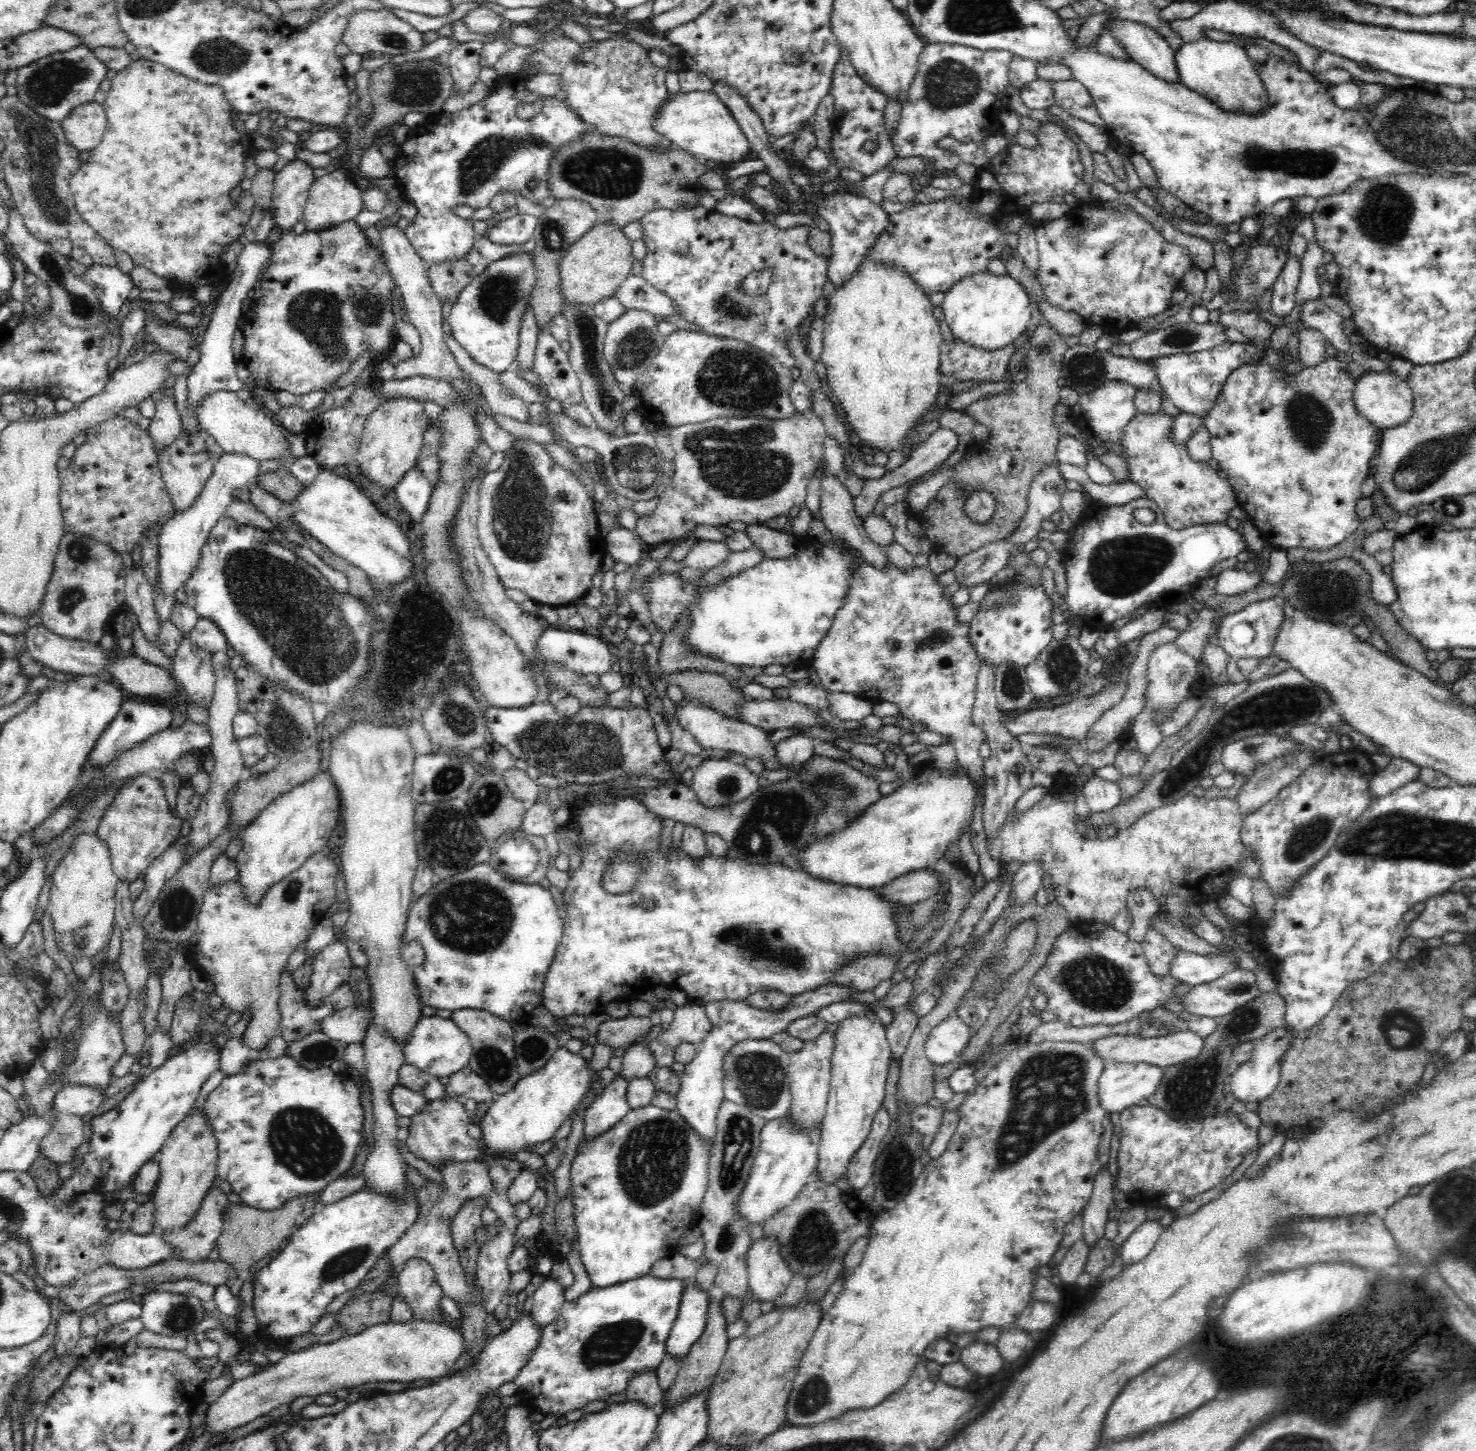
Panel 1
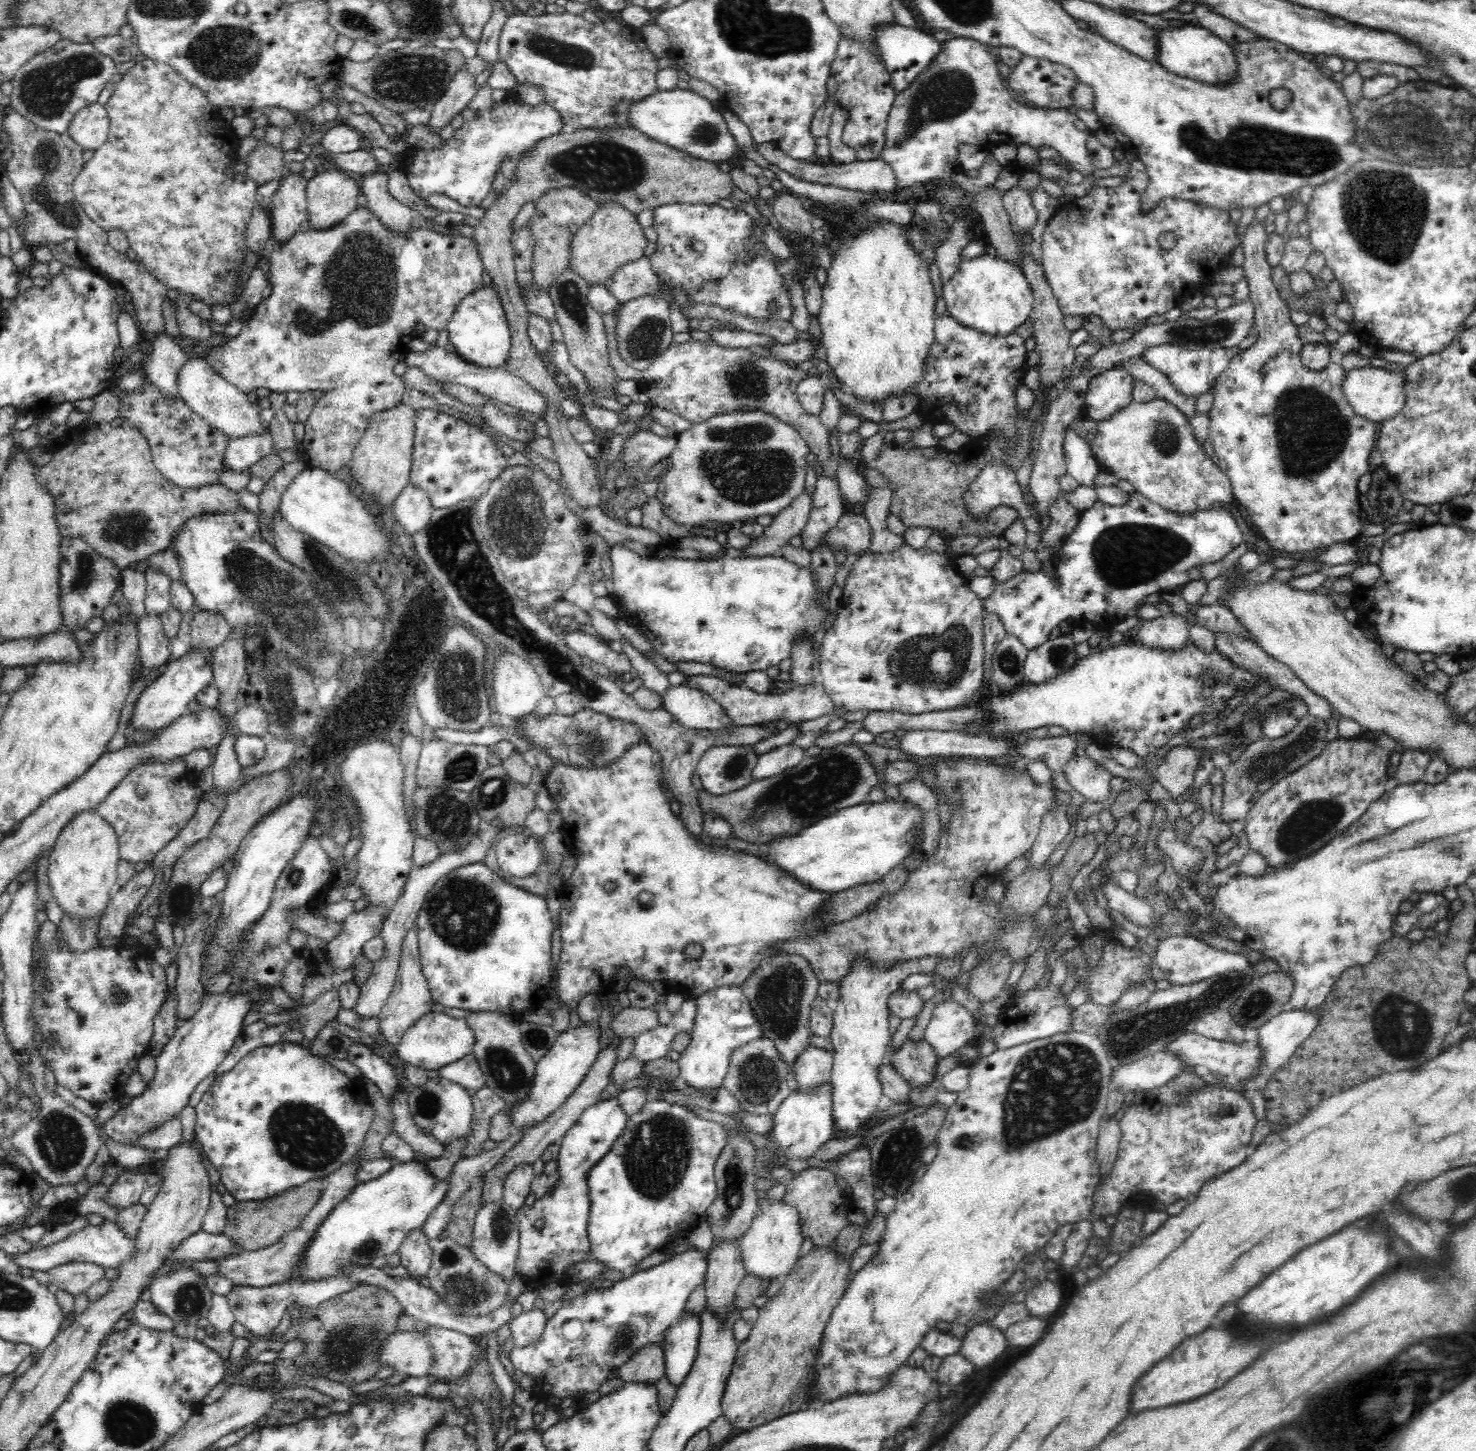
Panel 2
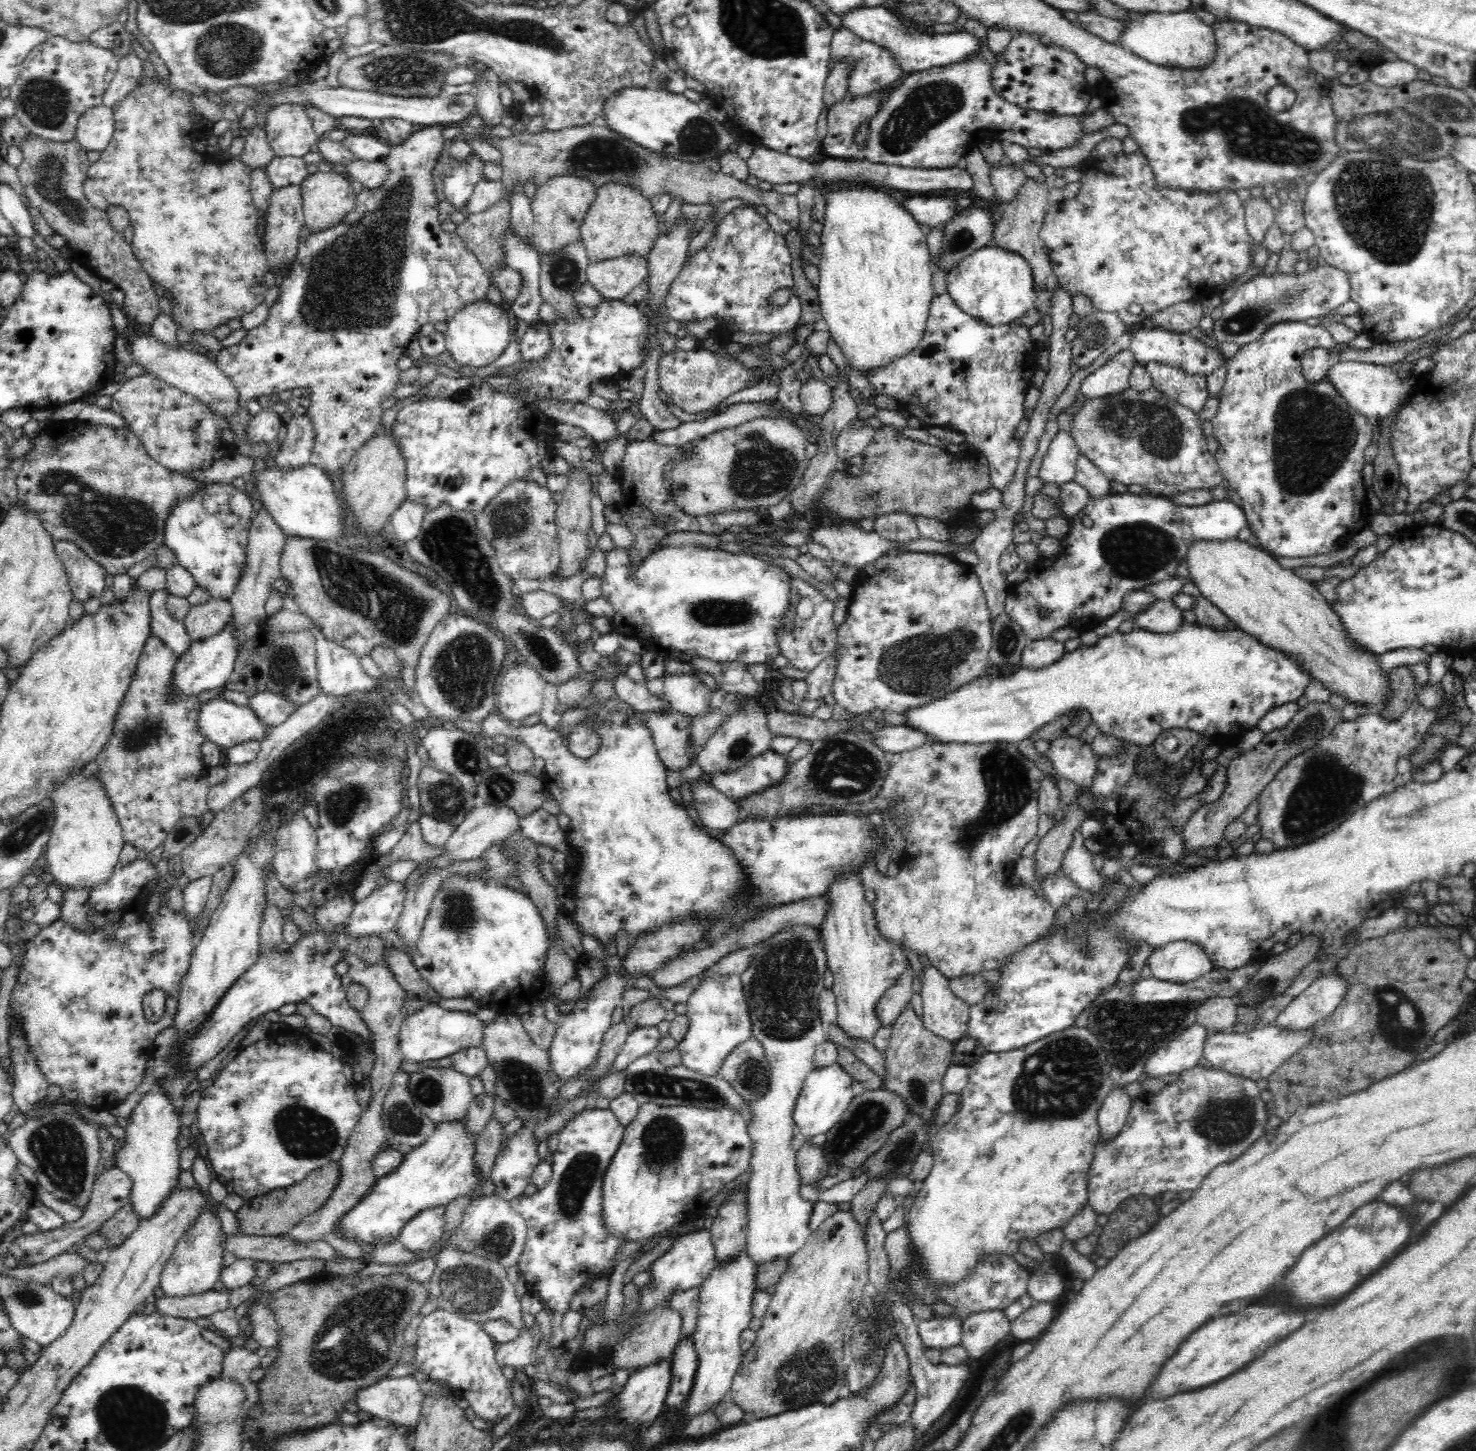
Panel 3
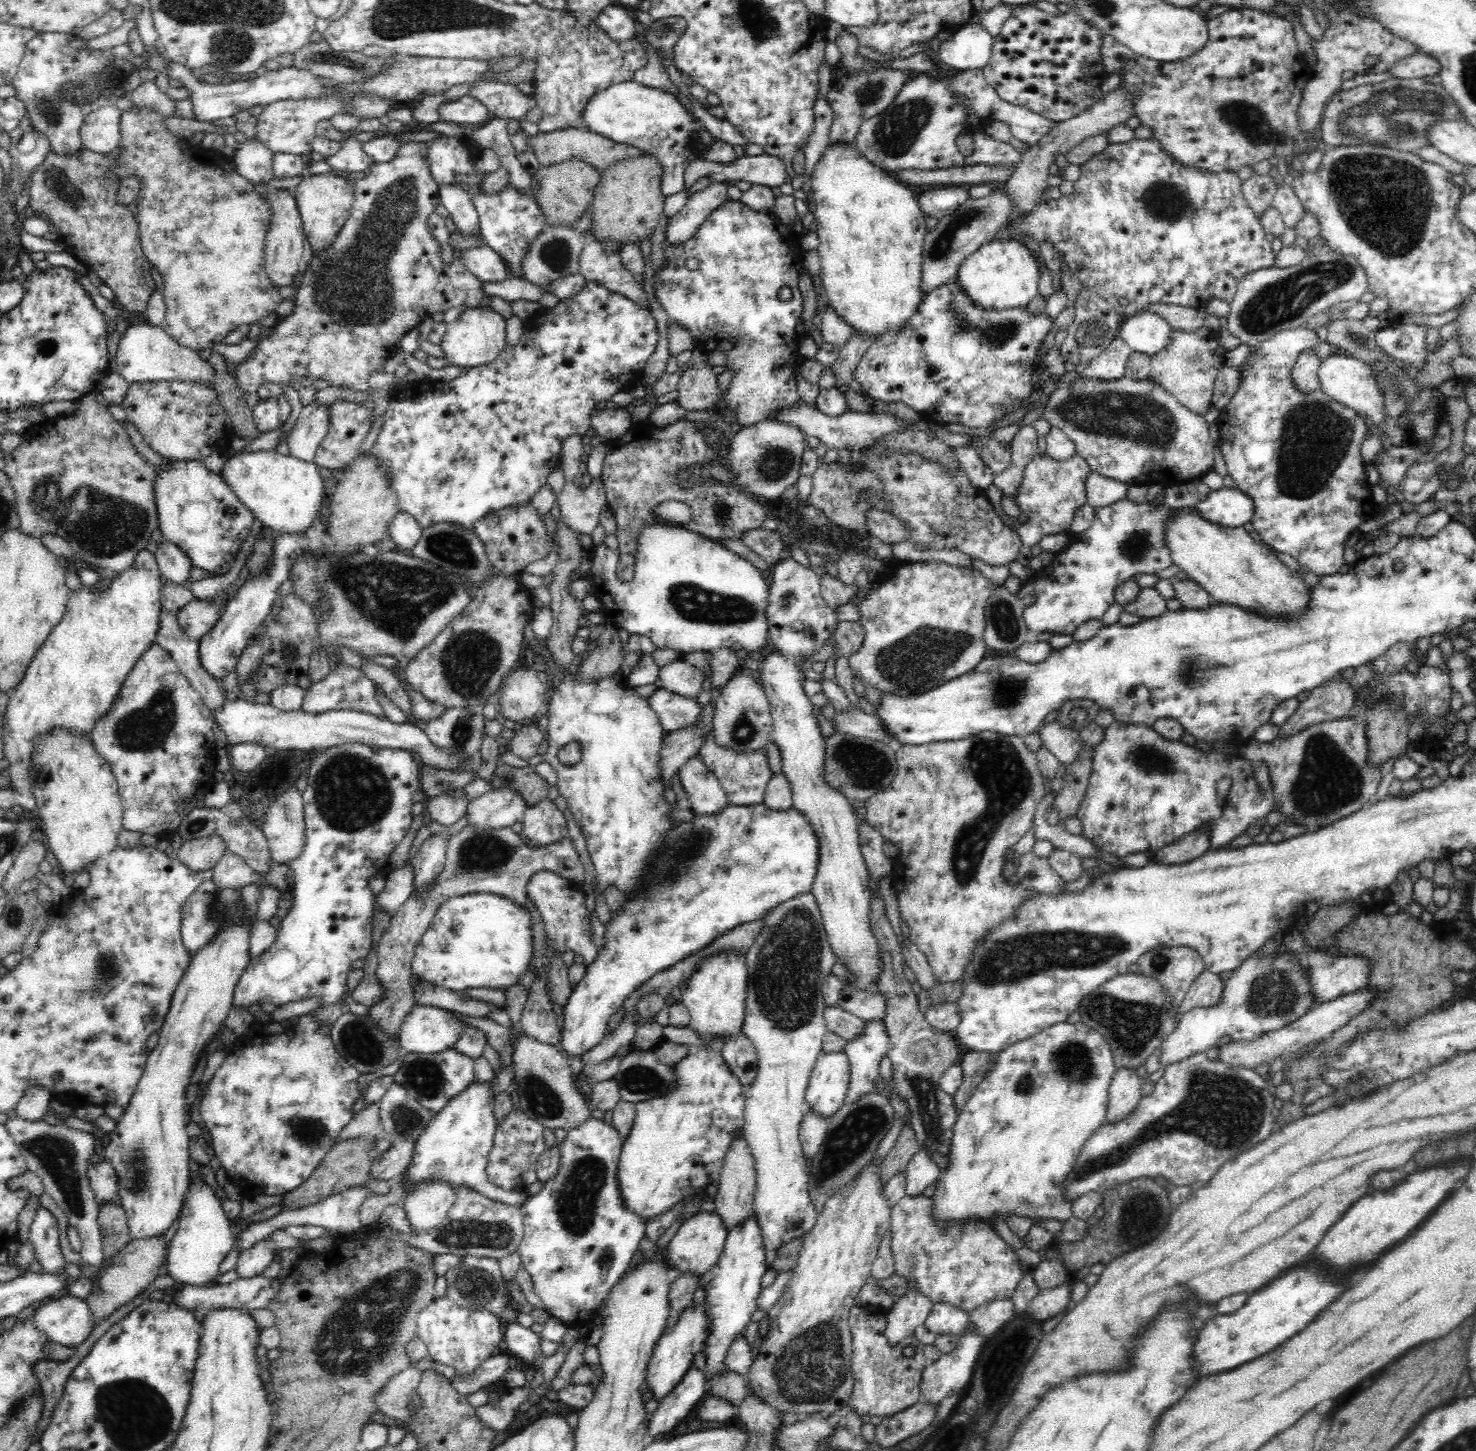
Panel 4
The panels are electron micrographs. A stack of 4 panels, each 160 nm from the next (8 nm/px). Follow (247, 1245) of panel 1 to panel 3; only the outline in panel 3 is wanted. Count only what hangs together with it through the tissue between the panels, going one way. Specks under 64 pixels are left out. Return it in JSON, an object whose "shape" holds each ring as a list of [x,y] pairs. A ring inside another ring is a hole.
{"shape":[[[329,1162],[322,1168],[313,1170],[302,1182],[283,1189],[271,1190],[268,1194],[244,1201],[244,1204],[234,1212],[238,1223],[238,1232],[246,1236],[278,1236],[287,1234],[308,1214],[318,1210],[328,1196],[332,1194],[336,1182],[340,1179],[340,1165]]]}

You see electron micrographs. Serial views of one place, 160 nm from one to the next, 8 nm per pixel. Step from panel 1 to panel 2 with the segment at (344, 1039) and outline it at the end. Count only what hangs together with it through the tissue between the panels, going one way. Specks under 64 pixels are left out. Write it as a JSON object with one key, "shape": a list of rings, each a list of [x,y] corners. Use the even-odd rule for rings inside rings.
{"shape":[[[493,820],[489,823],[481,821],[480,836],[474,838],[466,848],[456,849],[454,852],[450,852],[450,854],[442,854],[435,862],[424,866],[424,868],[412,868],[410,876],[408,876],[408,880],[406,880],[406,884],[402,888],[402,894],[400,894],[398,902],[394,904],[392,912],[385,918],[381,926],[382,956],[380,956],[377,962],[373,963],[373,970],[370,977],[360,987],[358,1000],[350,1008],[360,1019],[377,1017],[384,1008],[398,977],[400,962],[402,962],[402,941],[406,933],[414,926],[426,894],[431,892],[434,884],[438,883],[442,877],[452,872],[452,870],[467,866],[468,864],[483,863],[486,849],[495,842],[494,839],[500,830],[502,830],[500,821]]]}

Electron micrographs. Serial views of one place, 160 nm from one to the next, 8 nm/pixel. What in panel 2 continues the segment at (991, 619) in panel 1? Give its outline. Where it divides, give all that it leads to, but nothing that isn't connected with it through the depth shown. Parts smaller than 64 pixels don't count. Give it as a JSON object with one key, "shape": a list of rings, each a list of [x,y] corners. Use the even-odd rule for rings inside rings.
{"shape":[[[1138,492],[1131,494],[1130,502],[1124,506],[1110,506],[1097,501],[1094,506],[1080,512],[1075,529],[1066,536],[1054,559],[1060,585],[1054,585],[1042,571],[1023,570],[1014,578],[997,584],[992,594],[983,600],[982,614],[998,616],[1005,635],[1014,636],[1028,651],[1042,646],[1049,639],[1051,631],[1068,618],[1074,620],[1076,625],[1090,622],[1097,630],[1106,632],[1132,614],[1134,606],[1144,596],[1182,588],[1188,582],[1187,571],[1218,562],[1244,541],[1229,507],[1178,515],[1162,509]]]}

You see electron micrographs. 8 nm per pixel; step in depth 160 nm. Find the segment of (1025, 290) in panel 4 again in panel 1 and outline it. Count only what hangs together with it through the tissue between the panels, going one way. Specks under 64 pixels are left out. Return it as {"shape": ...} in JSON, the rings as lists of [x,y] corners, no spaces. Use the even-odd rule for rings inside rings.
{"shape":[[[989,271],[954,283],[950,290],[945,292],[941,308],[953,338],[966,343],[967,346],[970,344],[988,351],[998,351],[1013,345],[1025,332],[1032,318],[1030,297],[1022,289],[1022,285],[1010,275],[995,276]]]}

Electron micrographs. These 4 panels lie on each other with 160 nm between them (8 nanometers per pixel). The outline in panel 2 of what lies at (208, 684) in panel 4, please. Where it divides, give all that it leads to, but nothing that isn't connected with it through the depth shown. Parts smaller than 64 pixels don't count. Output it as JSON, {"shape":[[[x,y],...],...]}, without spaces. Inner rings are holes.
{"shape":[[[150,563],[142,573],[146,579],[145,611],[161,615],[171,607],[172,580],[166,573],[151,567]]]}

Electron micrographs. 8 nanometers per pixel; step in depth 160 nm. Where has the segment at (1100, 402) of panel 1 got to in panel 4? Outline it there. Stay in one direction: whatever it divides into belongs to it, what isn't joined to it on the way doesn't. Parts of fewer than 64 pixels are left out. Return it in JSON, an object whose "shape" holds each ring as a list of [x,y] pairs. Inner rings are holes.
{"shape":[[[1119,336],[1110,343],[1098,358],[1081,373],[1082,380],[1101,380],[1101,382],[1116,382],[1126,377],[1128,358],[1133,354],[1130,348]]]}

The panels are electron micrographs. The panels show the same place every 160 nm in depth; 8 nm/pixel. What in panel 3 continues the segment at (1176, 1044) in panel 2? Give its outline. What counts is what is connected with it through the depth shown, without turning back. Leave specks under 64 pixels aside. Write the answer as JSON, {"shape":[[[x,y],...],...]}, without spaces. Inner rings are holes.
{"shape":[[[1272,1024],[1259,1029],[1240,1033],[1209,1033],[1202,1044],[1202,1057],[1214,1069],[1224,1070],[1232,1075],[1248,1078],[1254,1082],[1267,1079],[1286,1058],[1304,1048],[1312,1036],[1312,1029],[1286,1031]]]}

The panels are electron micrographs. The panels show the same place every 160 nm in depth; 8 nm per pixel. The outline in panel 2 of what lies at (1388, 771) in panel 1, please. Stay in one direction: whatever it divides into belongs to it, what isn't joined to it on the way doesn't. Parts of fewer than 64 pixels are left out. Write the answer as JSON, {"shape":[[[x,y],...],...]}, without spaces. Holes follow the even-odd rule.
{"shape":[[[1413,750],[1402,752],[1394,775],[1389,778],[1389,787],[1410,785],[1418,781],[1424,781],[1428,762],[1432,759],[1434,759],[1434,755],[1428,753],[1428,751]]]}

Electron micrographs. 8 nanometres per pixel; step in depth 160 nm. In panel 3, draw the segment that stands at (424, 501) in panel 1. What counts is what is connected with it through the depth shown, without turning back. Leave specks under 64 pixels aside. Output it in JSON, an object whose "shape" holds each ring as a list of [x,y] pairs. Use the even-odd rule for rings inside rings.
{"shape":[[[406,498],[389,518],[388,532],[400,542],[408,542],[418,536],[426,513],[422,504]]]}

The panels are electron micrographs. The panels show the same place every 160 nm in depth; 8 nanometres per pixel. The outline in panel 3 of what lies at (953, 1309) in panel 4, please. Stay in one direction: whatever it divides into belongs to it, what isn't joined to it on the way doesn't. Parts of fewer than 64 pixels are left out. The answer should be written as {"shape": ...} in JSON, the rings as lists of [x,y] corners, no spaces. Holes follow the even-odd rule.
{"shape":[[[935,1317],[932,1320],[917,1320],[919,1338],[925,1349],[944,1350],[961,1344],[961,1321],[952,1318]]]}

